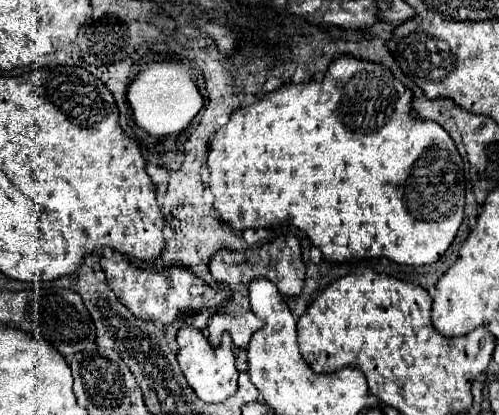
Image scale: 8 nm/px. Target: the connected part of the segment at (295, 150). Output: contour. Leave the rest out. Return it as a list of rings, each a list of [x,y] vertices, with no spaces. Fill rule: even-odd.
[[[344,53],[344,55],[338,55],[338,57],[330,63],[330,67],[328,67],[328,71],[326,71],[326,75],[324,75],[322,81],[308,81],[308,83],[300,83],[300,85],[286,85],[286,87],[280,87],[280,89],[276,89],[276,91],[272,91],[272,93],[264,93],[264,95],[262,95],[254,105],[250,105],[248,109],[244,109],[244,111],[240,111],[240,109],[234,111],[232,117],[230,117],[230,121],[228,121],[222,129],[218,129],[218,131],[214,133],[214,137],[212,137],[212,141],[210,141],[208,167],[210,167],[210,189],[212,189],[212,193],[214,193],[214,207],[220,211],[222,219],[224,219],[226,223],[232,225],[232,229],[238,229],[238,231],[244,231],[246,227],[250,227],[250,229],[260,229],[260,227],[268,227],[268,225],[274,225],[274,223],[280,223],[280,221],[290,221],[294,227],[302,229],[302,231],[308,235],[308,239],[312,241],[312,245],[318,247],[318,249],[322,251],[322,255],[324,255],[326,261],[334,261],[334,263],[344,263],[344,261],[350,261],[350,259],[356,259],[356,257],[382,257],[382,255],[388,257],[388,259],[392,259],[392,261],[396,261],[396,263],[404,263],[404,265],[428,265],[428,263],[434,263],[434,261],[438,261],[438,259],[444,255],[444,251],[450,247],[450,243],[452,243],[452,239],[454,239],[454,235],[456,235],[460,223],[462,223],[462,217],[464,217],[464,171],[462,171],[462,157],[460,157],[460,153],[458,153],[454,141],[450,139],[450,135],[444,131],[444,127],[438,127],[438,123],[430,123],[430,121],[424,121],[424,119],[414,119],[414,115],[412,115],[412,111],[410,111],[410,89],[408,89],[406,85],[402,85],[402,83],[392,75],[392,71],[390,71],[388,67],[384,67],[384,65],[380,65],[380,63],[374,63],[374,61],[366,61],[366,59],[354,57],[354,55],[346,55],[346,53]]]

